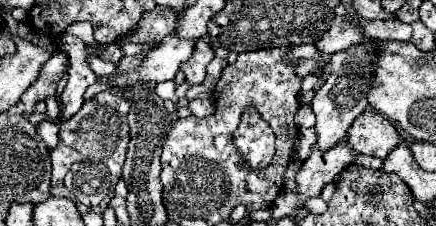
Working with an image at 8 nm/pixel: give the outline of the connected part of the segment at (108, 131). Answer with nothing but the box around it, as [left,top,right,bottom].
[50,90,130,196]

